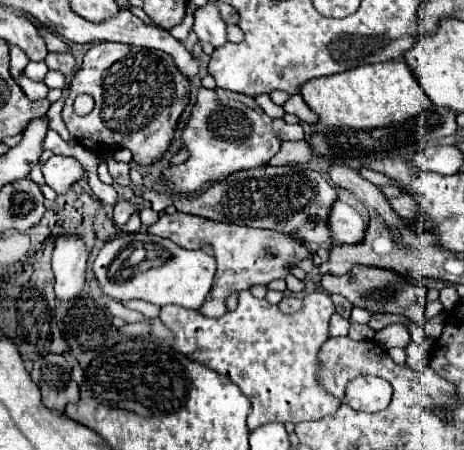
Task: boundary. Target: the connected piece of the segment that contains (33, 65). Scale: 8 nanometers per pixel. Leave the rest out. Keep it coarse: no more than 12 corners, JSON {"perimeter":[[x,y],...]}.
{"perimeter":[[28,62],[24,76],[44,82],[48,66],[44,62]]}

